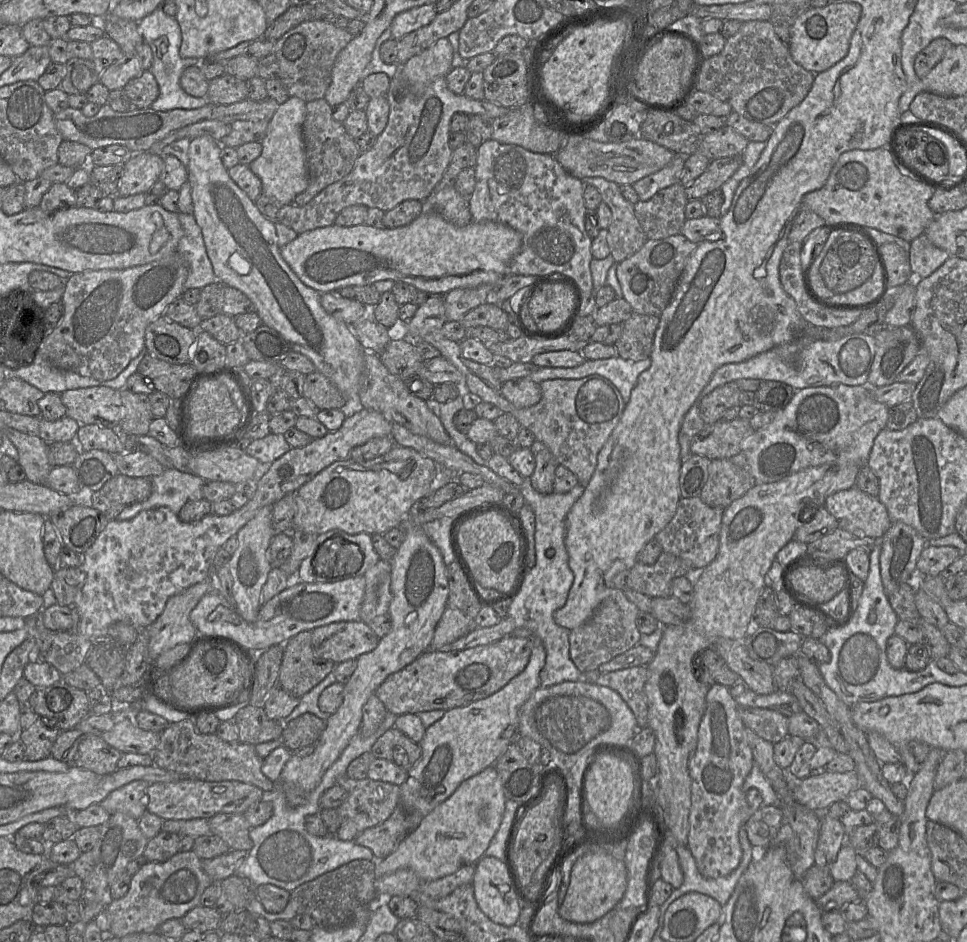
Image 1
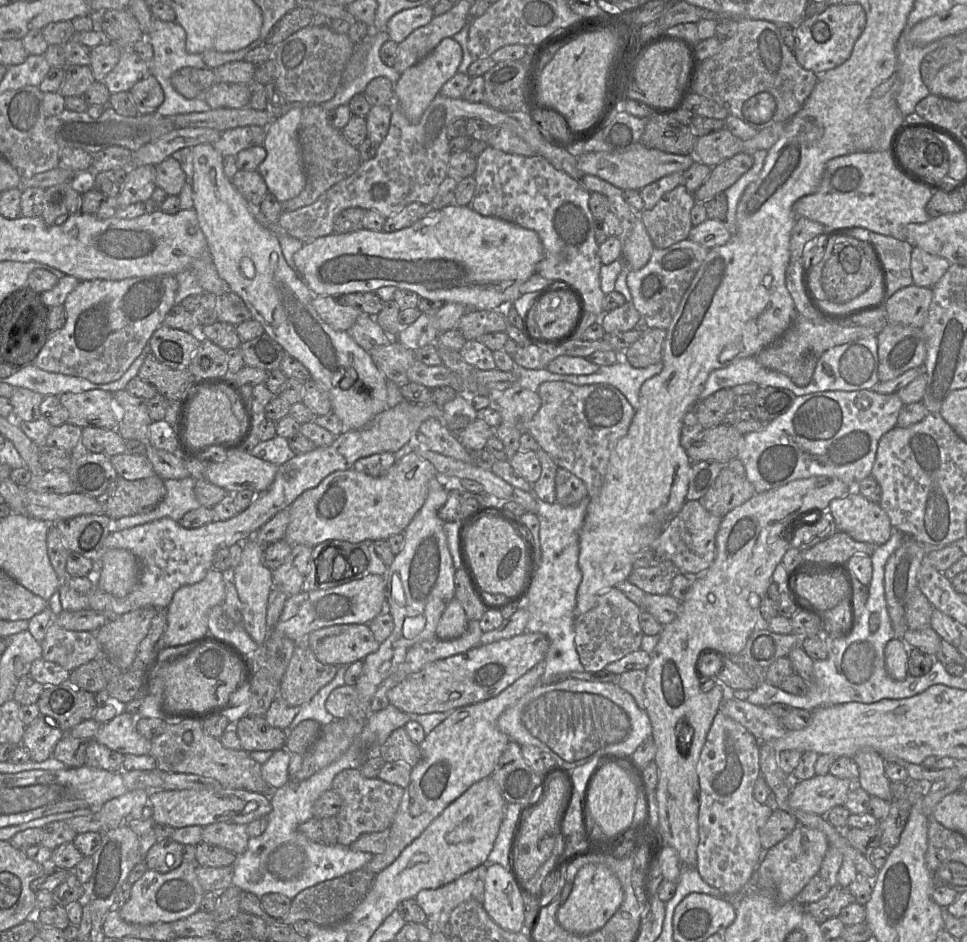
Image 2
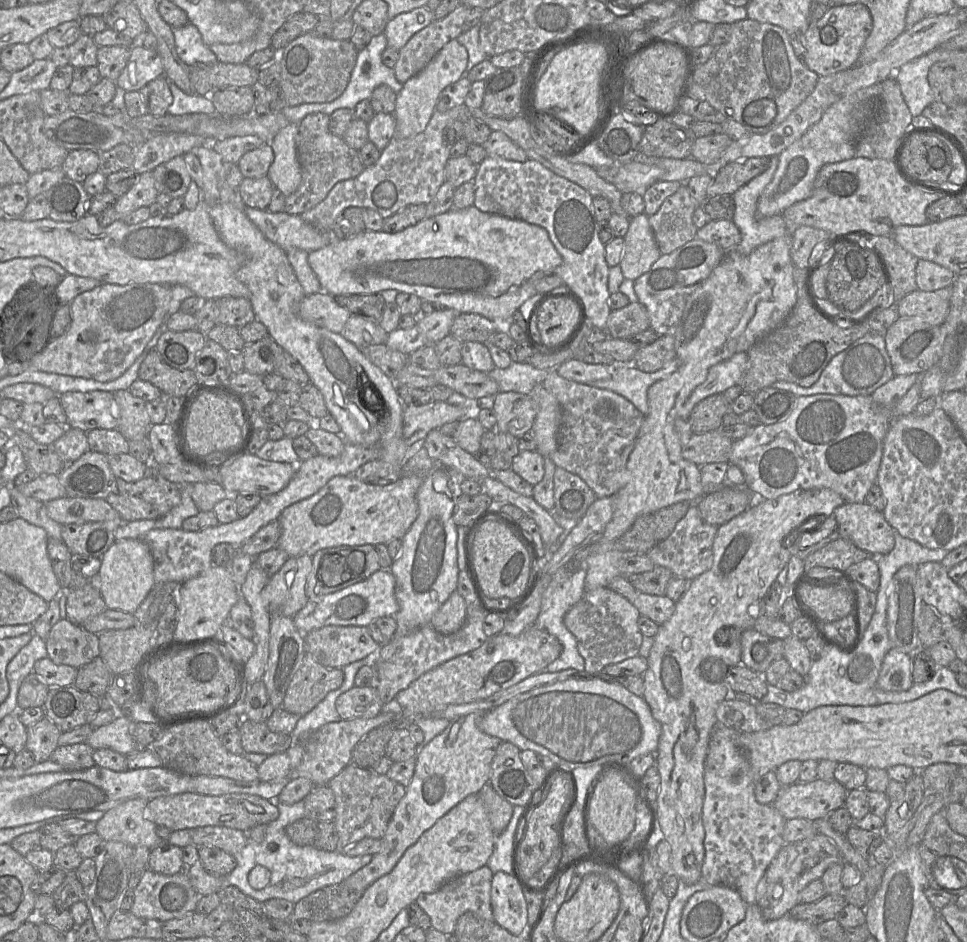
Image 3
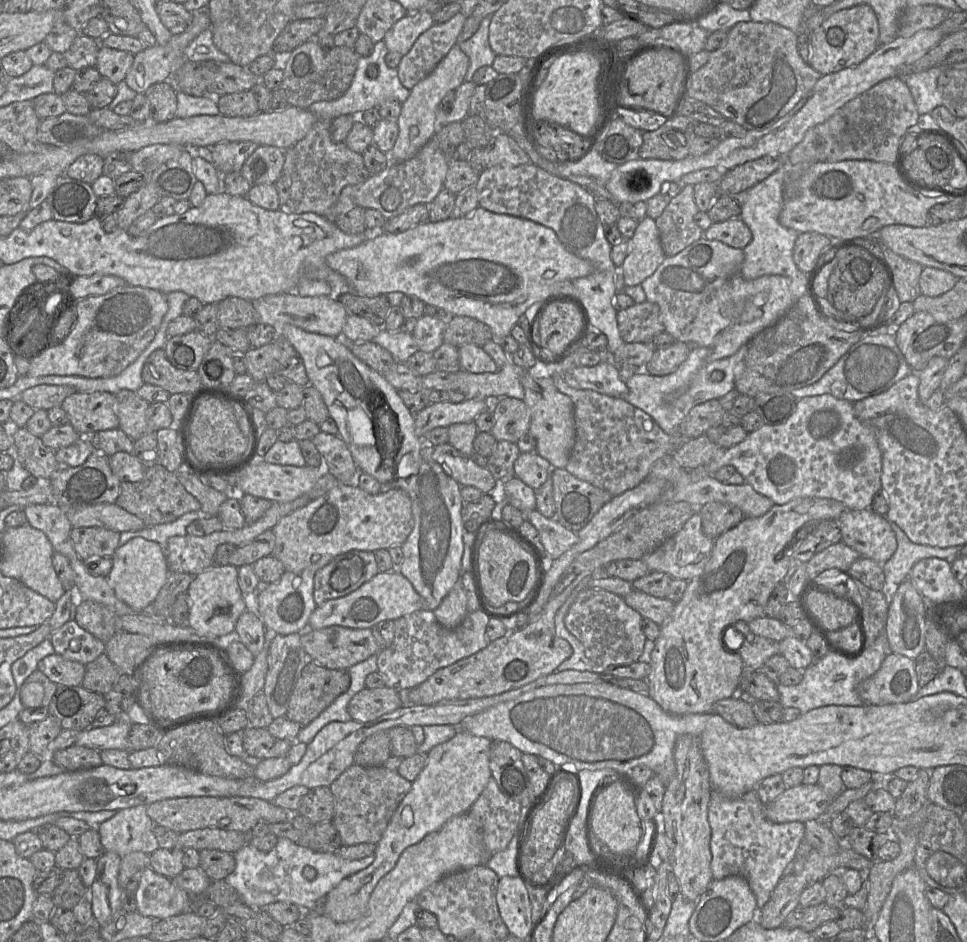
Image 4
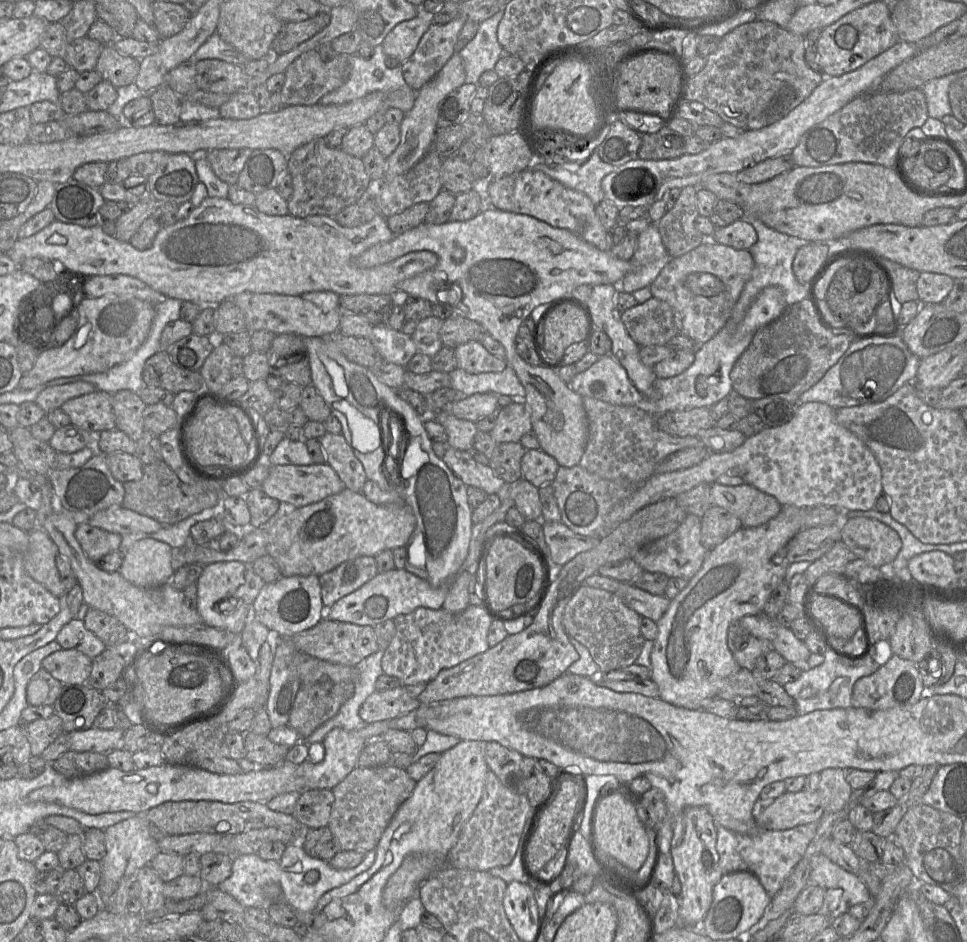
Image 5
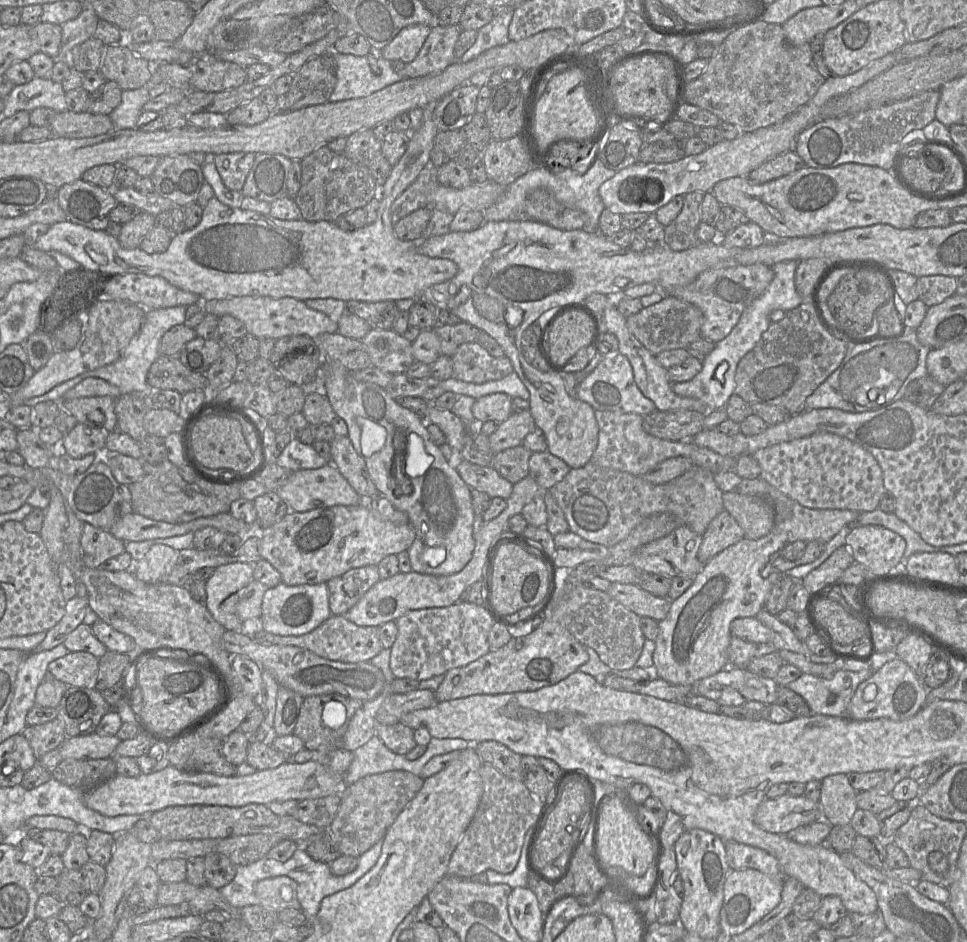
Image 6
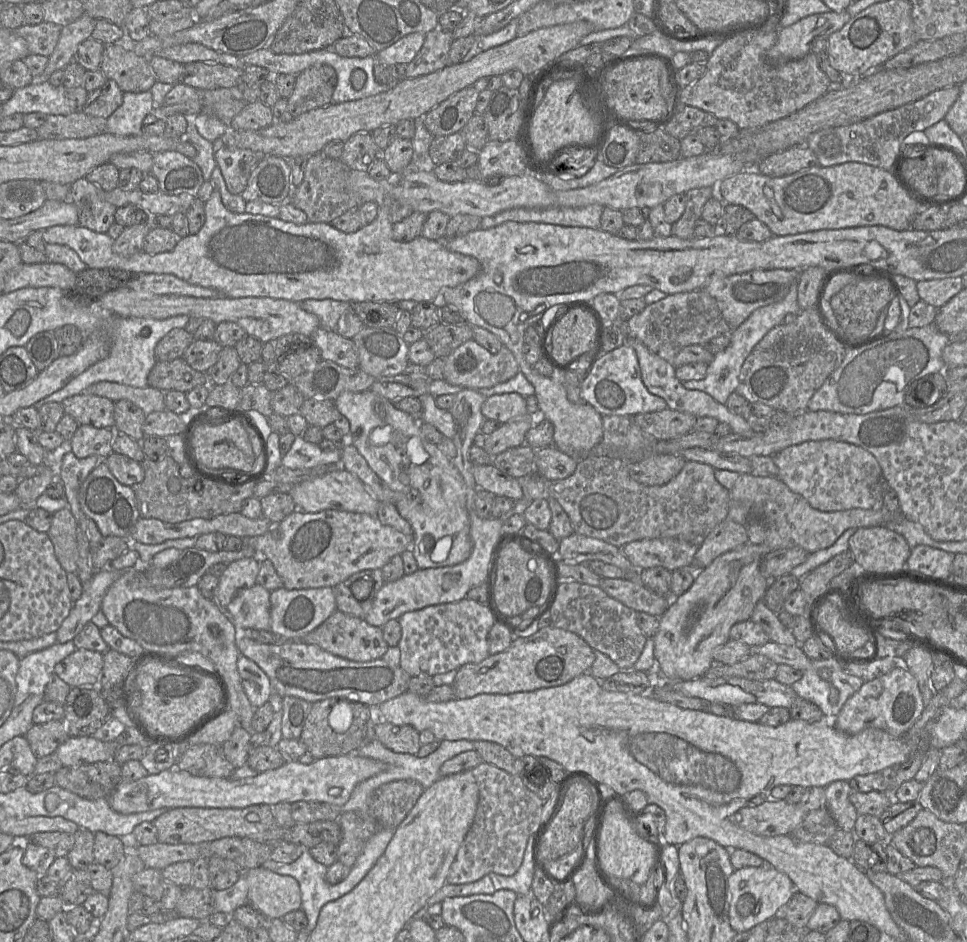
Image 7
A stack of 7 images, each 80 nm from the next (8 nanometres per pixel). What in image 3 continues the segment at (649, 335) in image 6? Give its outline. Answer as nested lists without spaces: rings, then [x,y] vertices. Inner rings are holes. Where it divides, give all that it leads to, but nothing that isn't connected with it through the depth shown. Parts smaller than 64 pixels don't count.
[[[630,302],[621,309],[611,311],[605,331],[608,337],[630,339],[649,328],[650,318],[645,306],[640,302]]]

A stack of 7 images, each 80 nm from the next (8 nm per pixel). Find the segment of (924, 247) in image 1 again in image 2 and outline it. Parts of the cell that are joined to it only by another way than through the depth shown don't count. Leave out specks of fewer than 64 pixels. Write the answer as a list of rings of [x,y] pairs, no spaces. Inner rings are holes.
[[[913,247],[911,252],[913,284],[918,287],[932,288],[950,265],[945,258],[932,255],[919,247]]]

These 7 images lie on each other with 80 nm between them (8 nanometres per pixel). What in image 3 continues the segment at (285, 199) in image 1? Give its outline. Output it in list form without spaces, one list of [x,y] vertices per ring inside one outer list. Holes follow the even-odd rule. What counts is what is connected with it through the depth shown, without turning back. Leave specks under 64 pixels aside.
[[[289,122],[269,141],[274,160],[269,167],[267,177],[286,197],[297,190],[302,180],[296,145],[298,124]]]

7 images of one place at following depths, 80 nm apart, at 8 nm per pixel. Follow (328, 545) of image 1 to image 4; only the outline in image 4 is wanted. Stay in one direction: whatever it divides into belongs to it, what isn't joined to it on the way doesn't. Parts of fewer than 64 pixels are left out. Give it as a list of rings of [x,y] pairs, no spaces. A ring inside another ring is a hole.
[[[351,550],[338,555],[314,574],[313,598],[317,606],[344,597],[379,572],[374,552]]]

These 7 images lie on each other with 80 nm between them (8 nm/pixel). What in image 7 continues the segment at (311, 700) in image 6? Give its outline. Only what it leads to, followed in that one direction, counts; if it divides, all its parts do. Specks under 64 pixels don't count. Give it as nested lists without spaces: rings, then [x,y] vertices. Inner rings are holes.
[[[327,698],[311,704],[310,713],[306,719],[300,740],[306,745],[314,759],[323,757],[333,757],[356,752],[366,742],[366,730],[370,719],[370,707],[356,701],[349,701],[353,714],[353,720],[345,732],[336,732],[329,725],[328,717],[332,707],[339,698]]]

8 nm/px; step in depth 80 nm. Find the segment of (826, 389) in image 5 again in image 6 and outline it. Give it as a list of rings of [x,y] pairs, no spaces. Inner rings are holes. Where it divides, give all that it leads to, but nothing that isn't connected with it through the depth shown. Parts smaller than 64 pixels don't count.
[[[904,329],[897,337],[851,346],[840,366],[806,399],[805,410],[836,408],[847,412],[875,411],[903,399],[909,383],[928,376],[926,358],[930,349],[922,345],[915,329]]]

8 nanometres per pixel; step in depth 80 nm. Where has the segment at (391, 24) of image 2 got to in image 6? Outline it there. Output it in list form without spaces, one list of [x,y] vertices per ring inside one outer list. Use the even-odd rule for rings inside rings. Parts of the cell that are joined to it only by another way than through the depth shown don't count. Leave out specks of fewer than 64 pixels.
[[[416,24],[403,28],[379,53],[385,59],[409,63],[413,61],[430,33],[430,27]]]

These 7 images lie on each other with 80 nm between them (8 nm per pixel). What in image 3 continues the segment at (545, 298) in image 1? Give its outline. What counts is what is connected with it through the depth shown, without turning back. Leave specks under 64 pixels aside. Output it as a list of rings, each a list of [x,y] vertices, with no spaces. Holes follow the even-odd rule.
[[[567,297],[550,298],[545,301],[537,315],[541,341],[552,350],[560,349],[579,326],[576,303]]]

